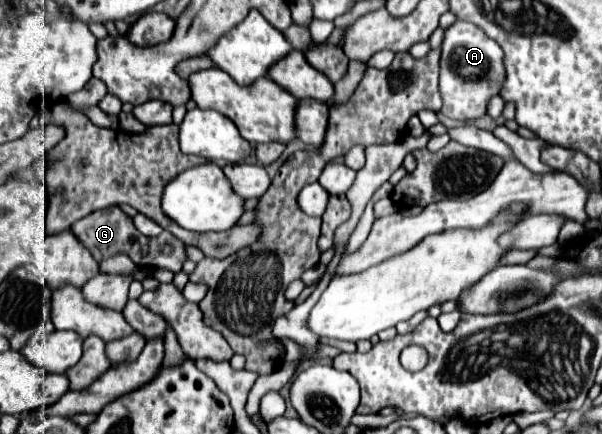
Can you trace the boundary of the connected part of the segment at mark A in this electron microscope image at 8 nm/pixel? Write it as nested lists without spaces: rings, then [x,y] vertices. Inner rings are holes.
[[[455,21],[445,29],[441,45],[441,75],[439,91],[443,99],[441,113],[457,121],[473,121],[487,115],[487,105],[493,95],[499,95],[505,81],[503,49],[491,41],[477,25]]]

